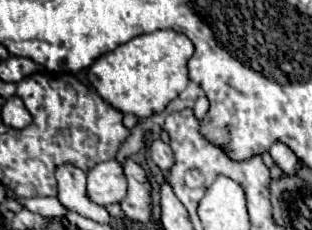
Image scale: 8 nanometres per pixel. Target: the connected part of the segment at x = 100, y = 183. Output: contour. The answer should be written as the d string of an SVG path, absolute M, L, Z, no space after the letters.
M119 160L101 162L87 174L87 194L101 206L121 202L121 198L125 198L125 190L127 178L123 174L123 162Z

